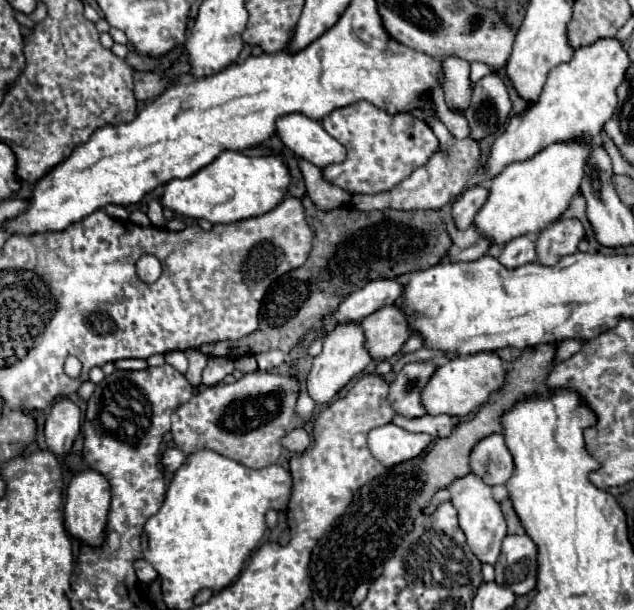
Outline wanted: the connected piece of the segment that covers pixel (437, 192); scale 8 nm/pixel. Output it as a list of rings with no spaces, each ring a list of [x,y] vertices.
[[[432,118],[430,126],[432,126],[432,132],[438,136],[440,148],[428,158],[426,166],[420,166],[418,170],[414,170],[406,180],[402,180],[392,190],[378,192],[378,194],[354,194],[352,204],[358,210],[372,210],[372,208],[374,210],[386,210],[386,208],[394,208],[394,210],[428,210],[428,208],[440,210],[442,206],[446,206],[448,202],[458,198],[458,194],[464,192],[466,180],[472,174],[476,174],[476,170],[478,170],[478,162],[480,162],[478,142],[472,138],[464,138],[464,140],[454,138],[450,132],[446,132],[446,128],[442,128],[442,122],[436,118]]]

